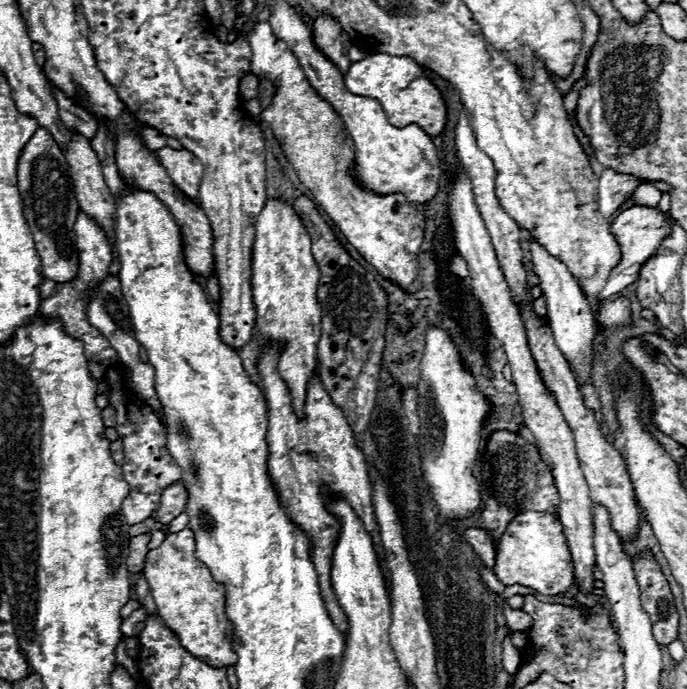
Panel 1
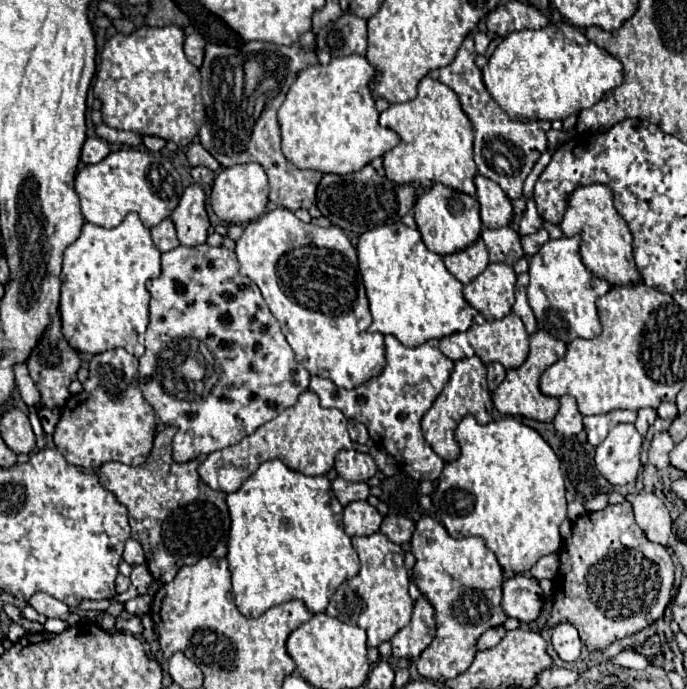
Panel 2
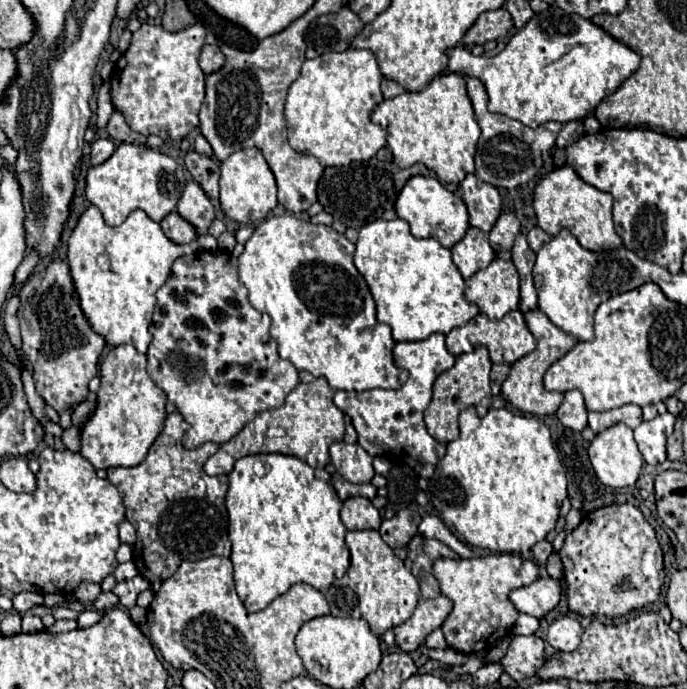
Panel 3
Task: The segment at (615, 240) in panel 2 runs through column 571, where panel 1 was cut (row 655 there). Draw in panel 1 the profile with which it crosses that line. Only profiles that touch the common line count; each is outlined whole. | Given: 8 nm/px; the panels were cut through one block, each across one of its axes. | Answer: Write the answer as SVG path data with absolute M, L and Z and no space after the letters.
M184 528L178 534L166 536L158 548L148 550L142 574L150 586L160 618L180 638L182 646L212 666L230 666L236 662L236 652L232 650L232 622L224 612L226 588L212 578L210 568L204 566L194 552L194 534Z

